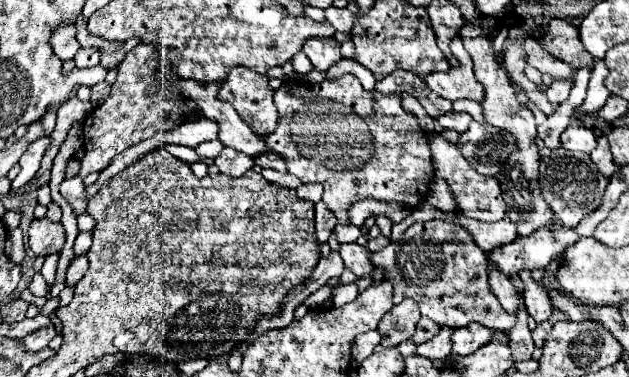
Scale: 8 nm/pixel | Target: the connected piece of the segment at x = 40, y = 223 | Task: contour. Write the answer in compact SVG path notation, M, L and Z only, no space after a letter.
M33 219L29 225L29 247L35 255L59 253L65 245L65 229L49 219Z

